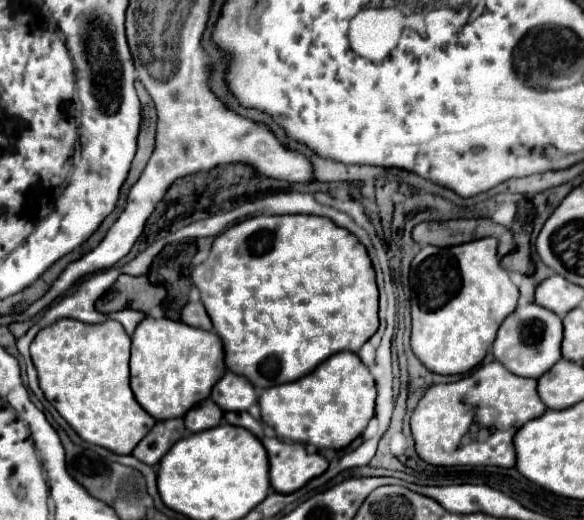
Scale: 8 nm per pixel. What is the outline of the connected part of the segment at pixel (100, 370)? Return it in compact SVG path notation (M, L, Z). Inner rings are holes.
M58 320L34 338L30 346L46 400L66 418L76 434L116 454L132 454L156 420L136 402L130 390L130 336L118 322L84 324Z

